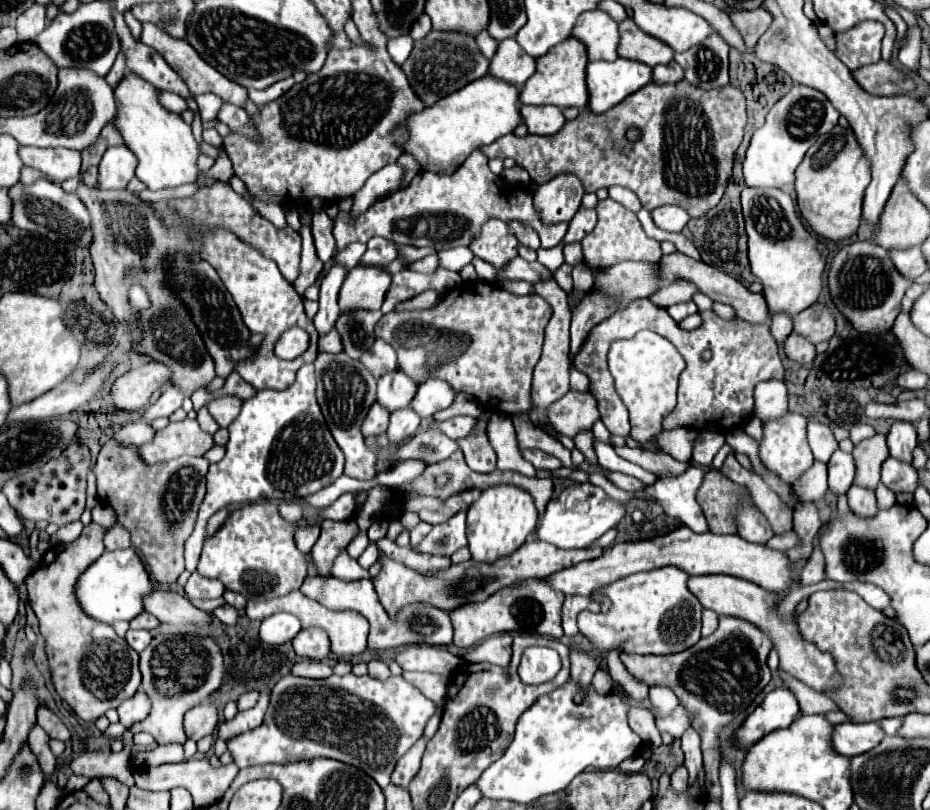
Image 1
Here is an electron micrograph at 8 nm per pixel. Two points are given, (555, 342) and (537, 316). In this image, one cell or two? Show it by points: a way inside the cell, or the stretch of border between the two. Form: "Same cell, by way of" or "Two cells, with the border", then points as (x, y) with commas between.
Two cells, with the border (529, 414), (534, 408), (532, 401), (534, 367), (540, 360), (545, 330), (553, 315), (550, 303), (541, 295), (533, 292)

